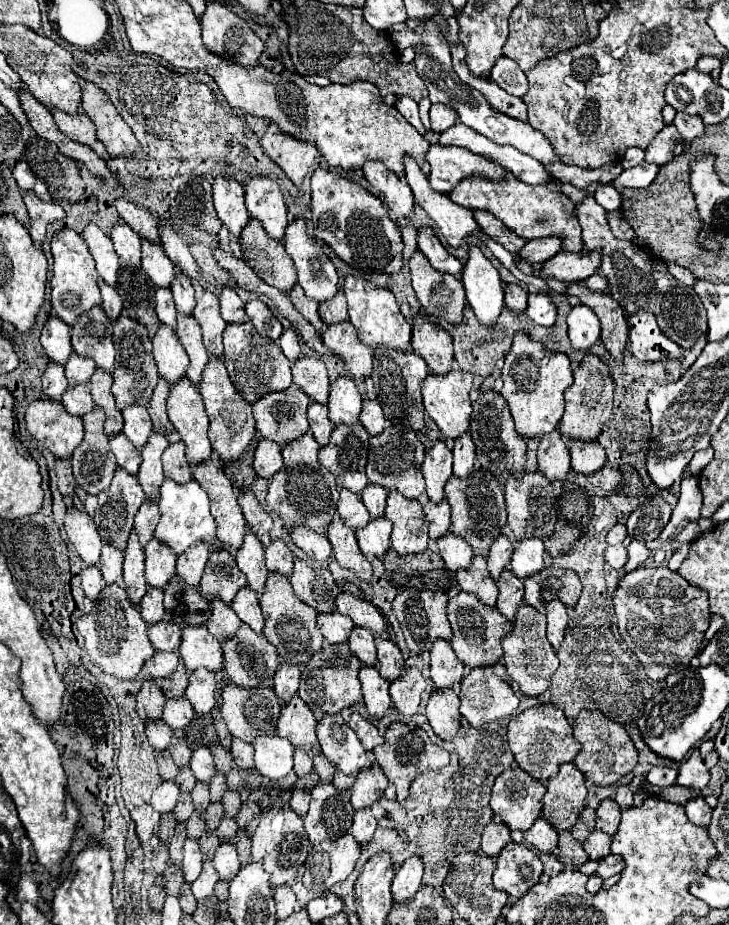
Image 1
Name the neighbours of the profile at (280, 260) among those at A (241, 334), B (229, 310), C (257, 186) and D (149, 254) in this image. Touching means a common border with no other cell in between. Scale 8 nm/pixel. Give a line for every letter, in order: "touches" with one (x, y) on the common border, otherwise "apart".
A: apart
B: apart
C: touches (264, 228)
D: apart

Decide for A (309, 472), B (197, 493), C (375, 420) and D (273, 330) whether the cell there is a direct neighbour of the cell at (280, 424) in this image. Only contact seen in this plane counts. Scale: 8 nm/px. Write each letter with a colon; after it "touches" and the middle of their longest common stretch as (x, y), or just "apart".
A: touches (295, 438)
B: apart
C: apart
D: apart

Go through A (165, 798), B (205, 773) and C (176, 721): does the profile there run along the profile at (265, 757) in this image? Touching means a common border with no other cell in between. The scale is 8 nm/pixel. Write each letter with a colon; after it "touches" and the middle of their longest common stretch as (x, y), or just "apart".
A: apart
B: apart
C: apart

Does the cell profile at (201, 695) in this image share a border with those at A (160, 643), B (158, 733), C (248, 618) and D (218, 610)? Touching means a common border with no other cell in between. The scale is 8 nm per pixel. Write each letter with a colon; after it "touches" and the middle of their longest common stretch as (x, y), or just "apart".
A: apart
B: apart
C: apart
D: apart

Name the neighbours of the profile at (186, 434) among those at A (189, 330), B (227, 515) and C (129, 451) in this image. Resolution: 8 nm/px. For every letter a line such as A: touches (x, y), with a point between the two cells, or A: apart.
A: touches (192, 382)
B: touches (203, 461)
C: apart

